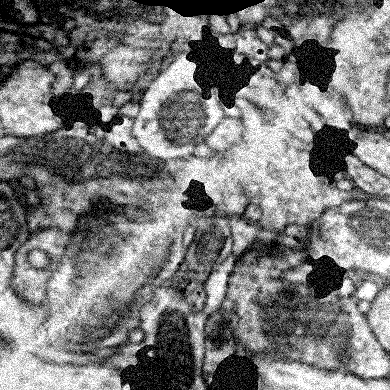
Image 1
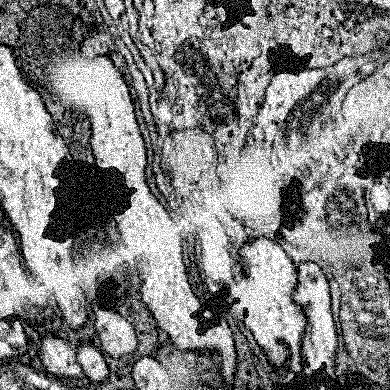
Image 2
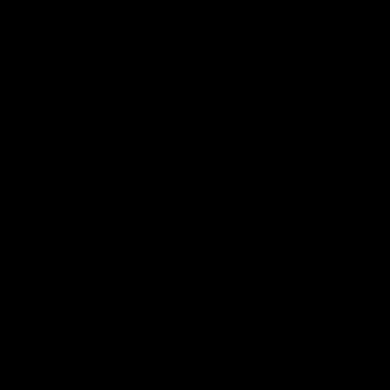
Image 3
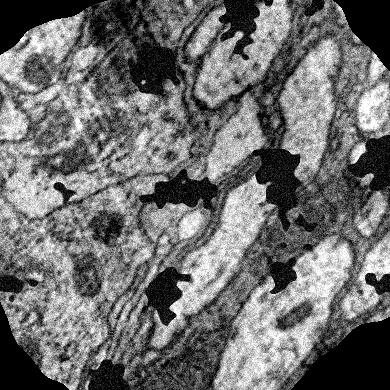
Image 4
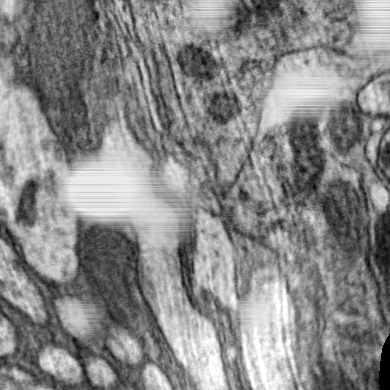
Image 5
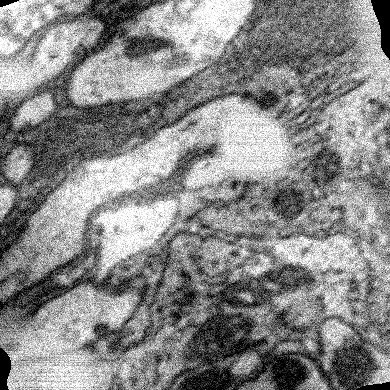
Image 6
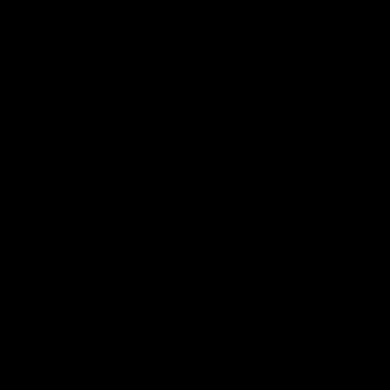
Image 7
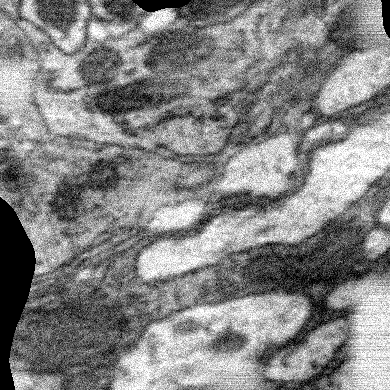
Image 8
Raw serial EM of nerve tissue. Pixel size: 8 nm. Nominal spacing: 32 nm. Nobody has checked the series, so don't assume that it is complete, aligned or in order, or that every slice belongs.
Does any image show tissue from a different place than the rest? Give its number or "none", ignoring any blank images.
1

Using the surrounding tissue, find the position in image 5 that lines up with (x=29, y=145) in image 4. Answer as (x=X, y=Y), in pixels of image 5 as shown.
(x=347, y=98)

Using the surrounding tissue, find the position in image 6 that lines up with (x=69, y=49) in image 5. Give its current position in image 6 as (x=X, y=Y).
(x=300, y=36)

